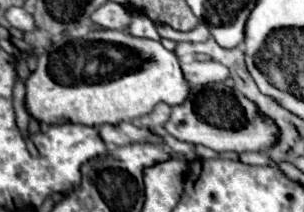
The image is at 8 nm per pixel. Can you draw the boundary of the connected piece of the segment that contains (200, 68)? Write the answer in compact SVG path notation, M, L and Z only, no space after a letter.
M191 62L191 64L181 64L181 72L185 80L193 86L203 86L209 82L223 82L229 76L229 70L221 66L219 62Z

